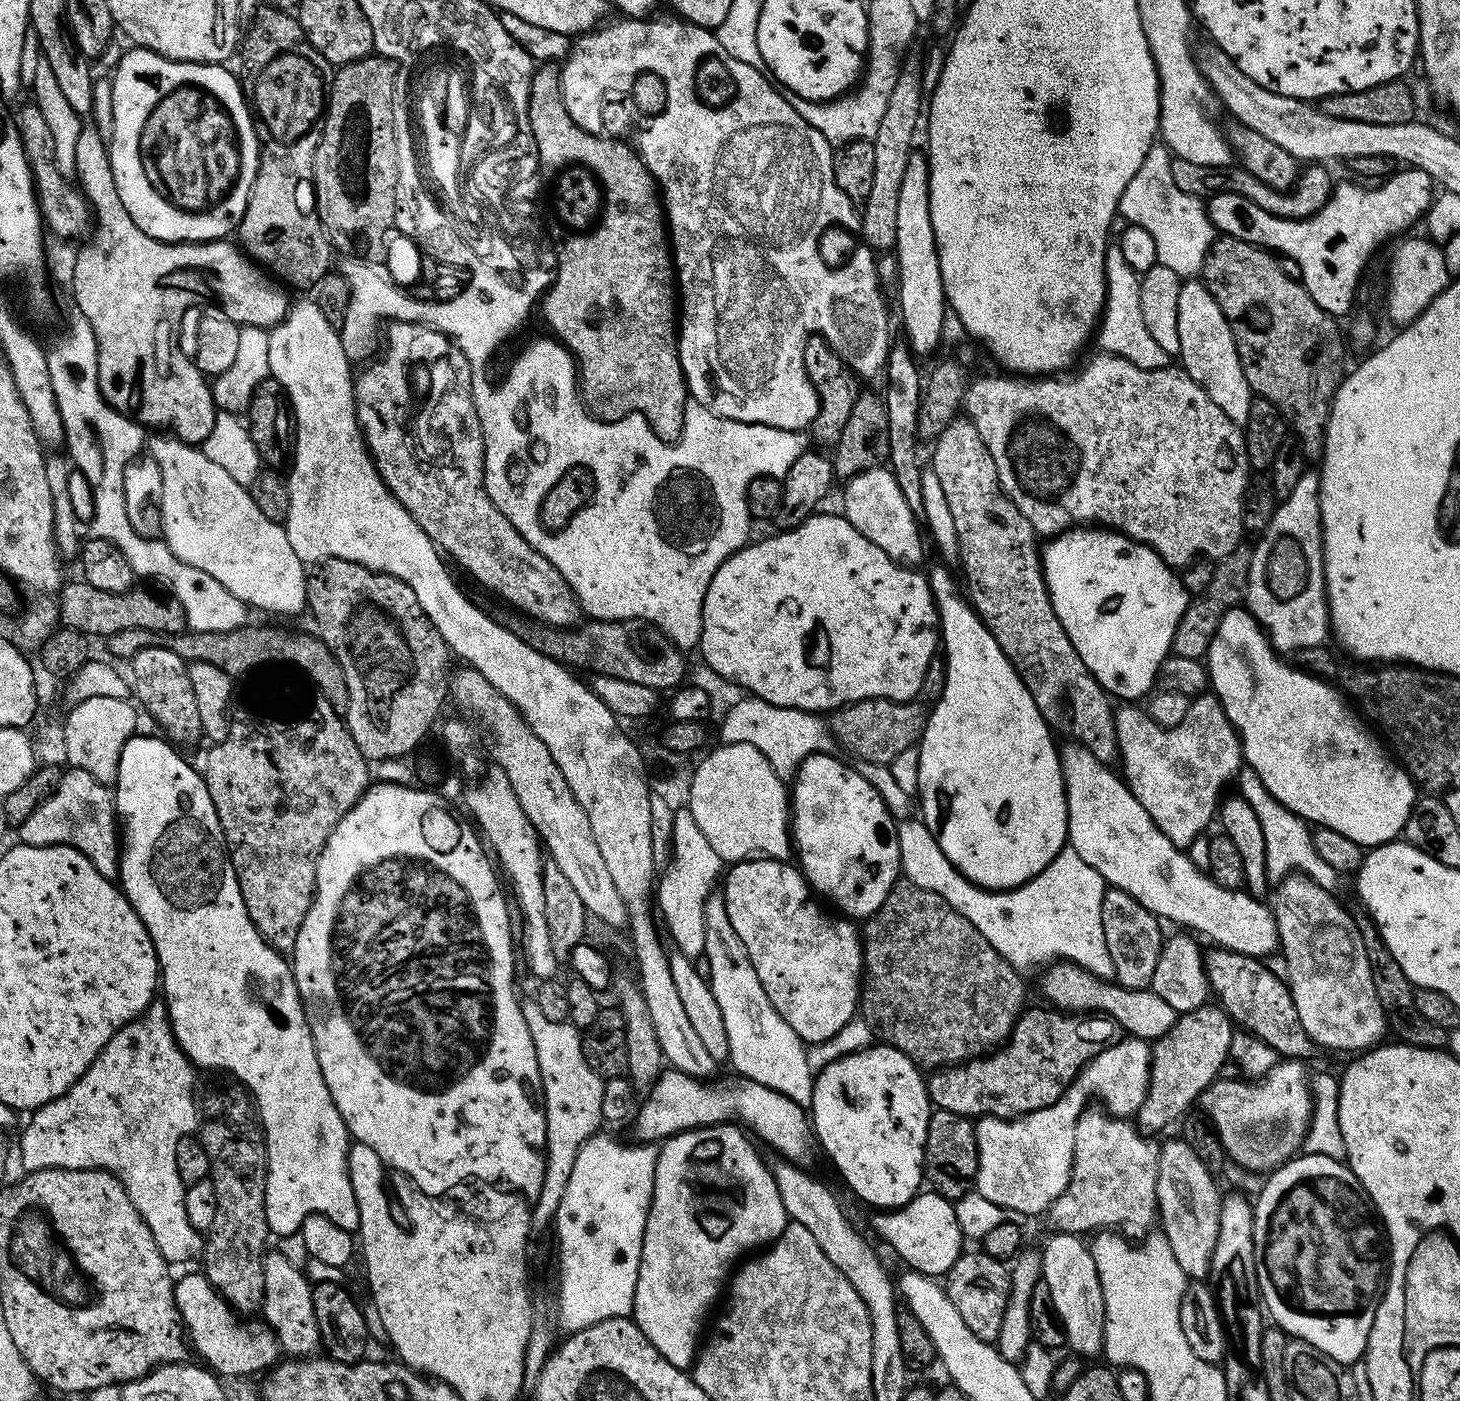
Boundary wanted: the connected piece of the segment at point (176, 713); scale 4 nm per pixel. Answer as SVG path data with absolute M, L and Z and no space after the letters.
M162 646L138 650L138 654L134 654L130 661L130 688L134 693L135 703L141 709L144 707L160 723L159 731L177 745L201 739L202 736L198 698L194 698L194 686L190 684L188 666L189 661L174 654L174 650Z

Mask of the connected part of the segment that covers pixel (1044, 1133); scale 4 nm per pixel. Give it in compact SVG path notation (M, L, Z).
M1135 1038L1119 1040L1117 1044L1101 1050L1092 1061L1080 1071L1076 1081L1069 1086L1050 1106L1034 1110L1015 1120L1003 1120L997 1116L981 1116L975 1121L976 1145L978 1146L978 1167L976 1167L975 1191L988 1198L999 1208L1009 1213L1021 1212L1024 1216L1036 1216L1047 1213L1048 1208L1066 1190L1070 1182L1070 1170L1074 1158L1074 1132L1082 1113L1089 1107L1088 1099L1097 1096L1104 1100L1103 1107L1117 1118L1132 1118L1137 1115L1143 1100L1147 1096L1148 1082L1151 1078L1152 1049L1149 1041Z

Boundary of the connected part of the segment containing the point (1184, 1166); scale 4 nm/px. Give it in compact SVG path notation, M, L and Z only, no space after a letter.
M1181 1138L1161 1143L1159 1150L1156 1186L1159 1227L1170 1242L1170 1250L1174 1250L1174 1258L1178 1258L1178 1266L1182 1266L1185 1277L1192 1282L1207 1281L1220 1225L1222 1192L1217 1177Z

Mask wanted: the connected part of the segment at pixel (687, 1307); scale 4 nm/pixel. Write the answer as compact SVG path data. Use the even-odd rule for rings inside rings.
M735 1123L712 1124L679 1132L665 1139L659 1145L660 1152L655 1153L652 1205L644 1227L631 1319L635 1320L650 1346L654 1346L654 1350L658 1350L658 1354L662 1354L670 1366L685 1370L691 1369L702 1343L700 1331L704 1328L704 1319L712 1303L721 1299L726 1281L738 1261L753 1250L763 1249L777 1240L790 1223L769 1165L760 1161L759 1154L744 1137L745 1131L732 1124Z

